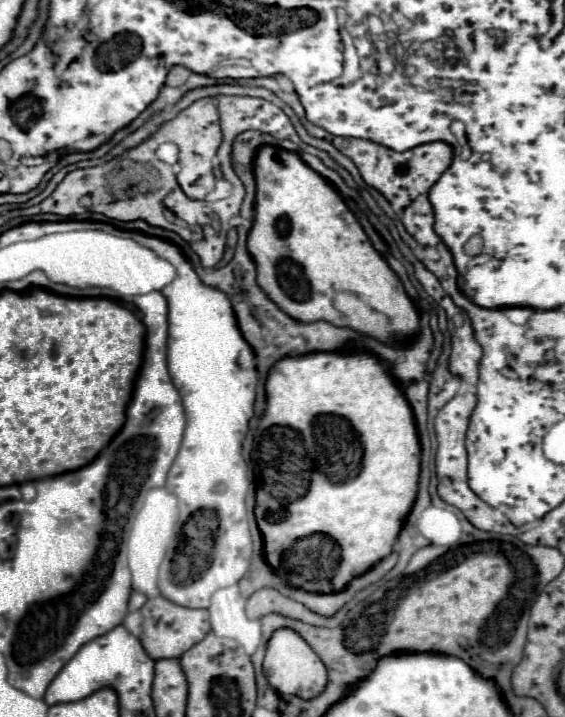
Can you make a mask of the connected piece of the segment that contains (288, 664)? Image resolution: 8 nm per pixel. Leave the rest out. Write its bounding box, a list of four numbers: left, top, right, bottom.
[263,627,327,699]

